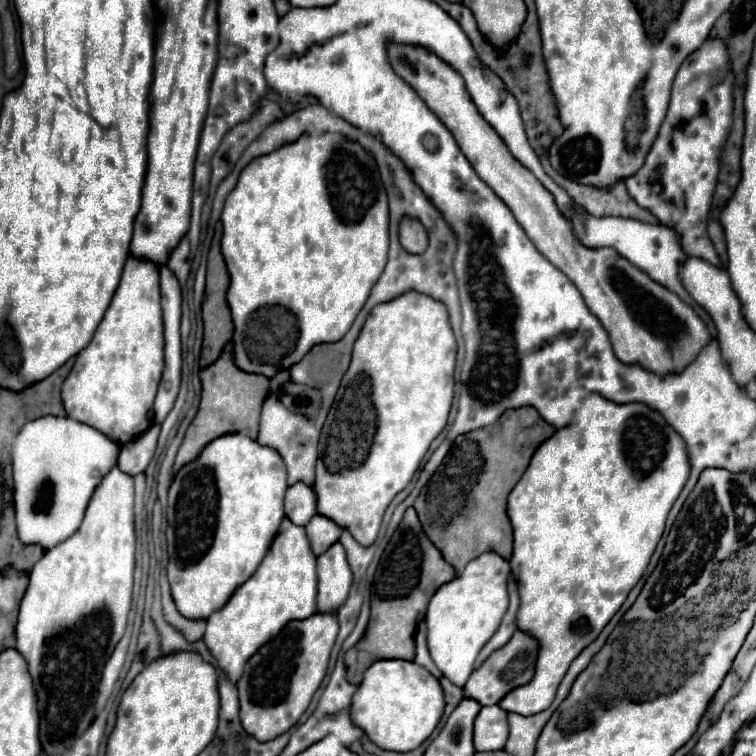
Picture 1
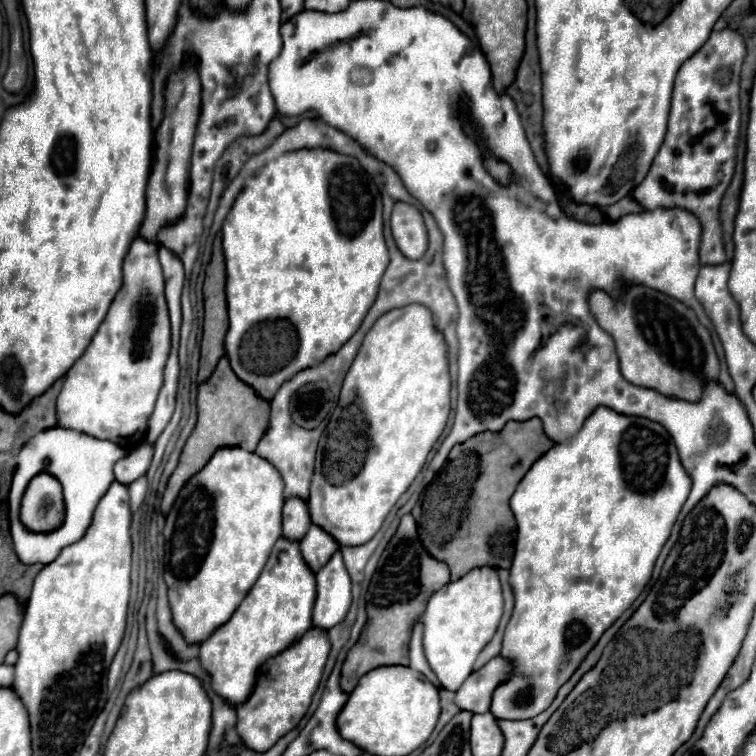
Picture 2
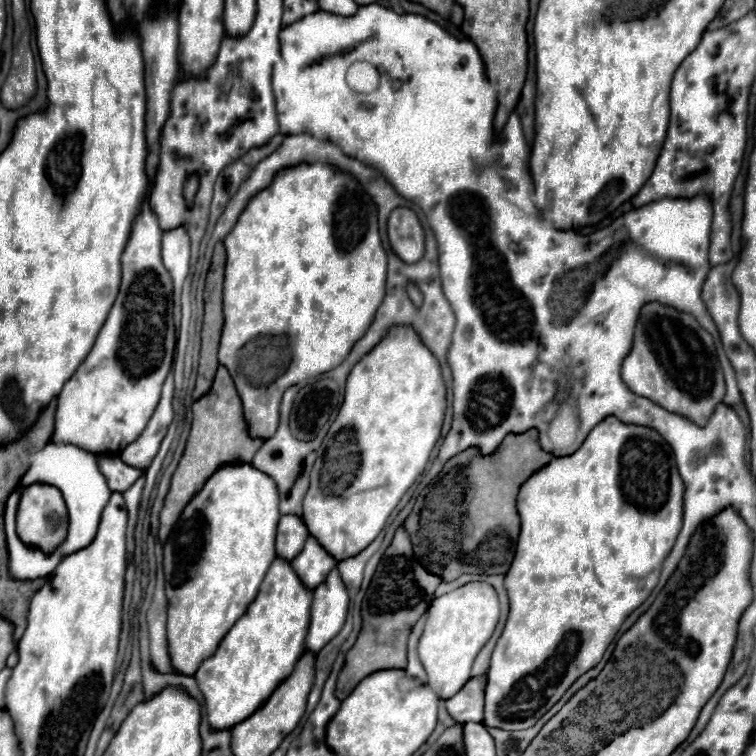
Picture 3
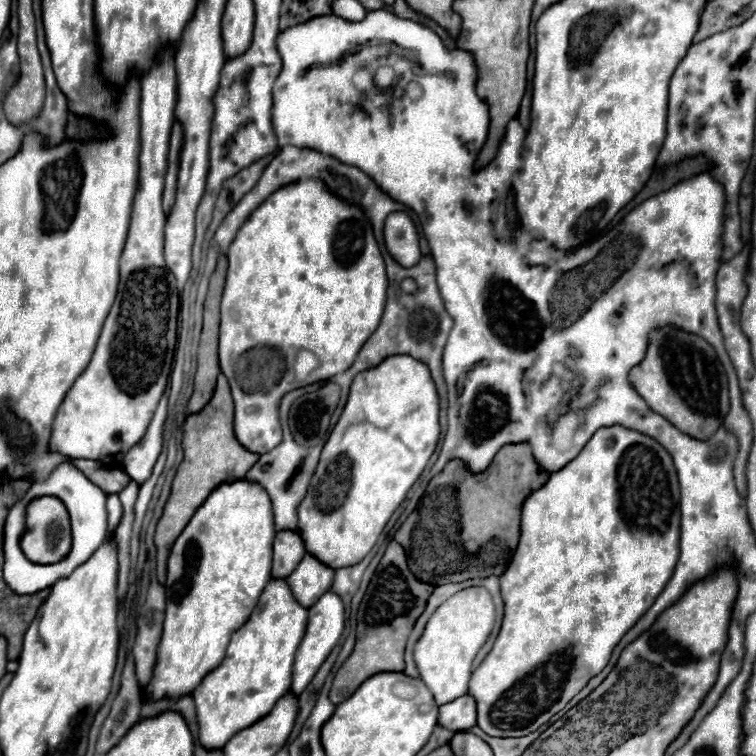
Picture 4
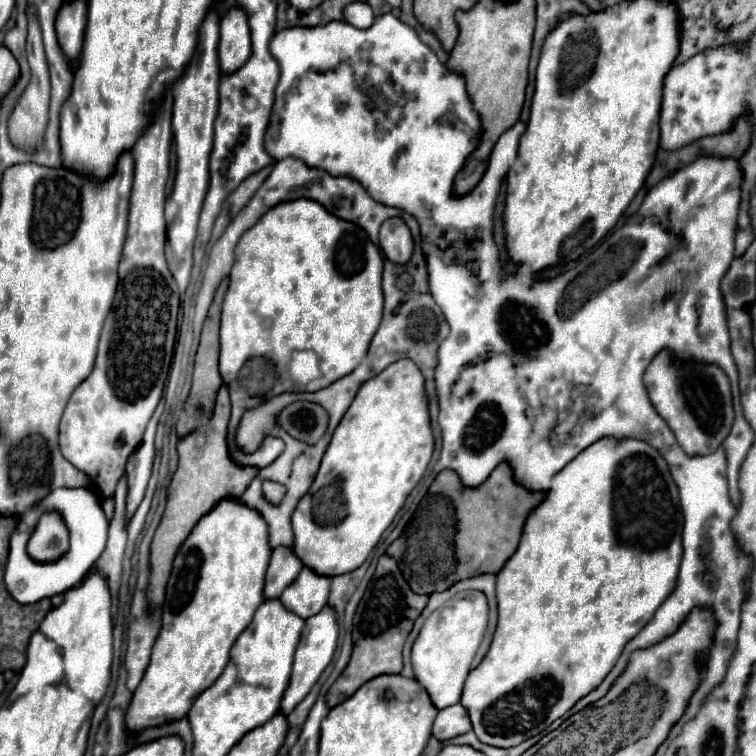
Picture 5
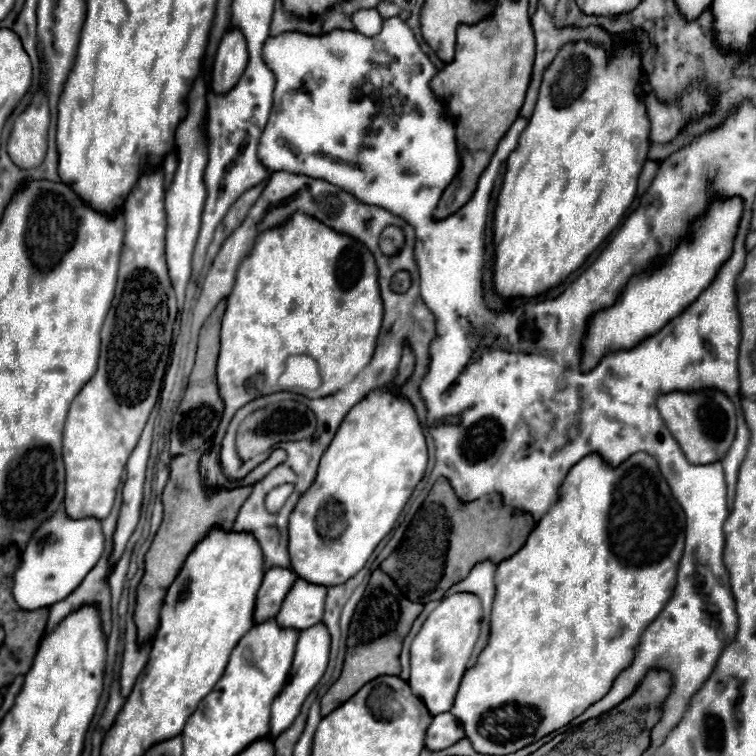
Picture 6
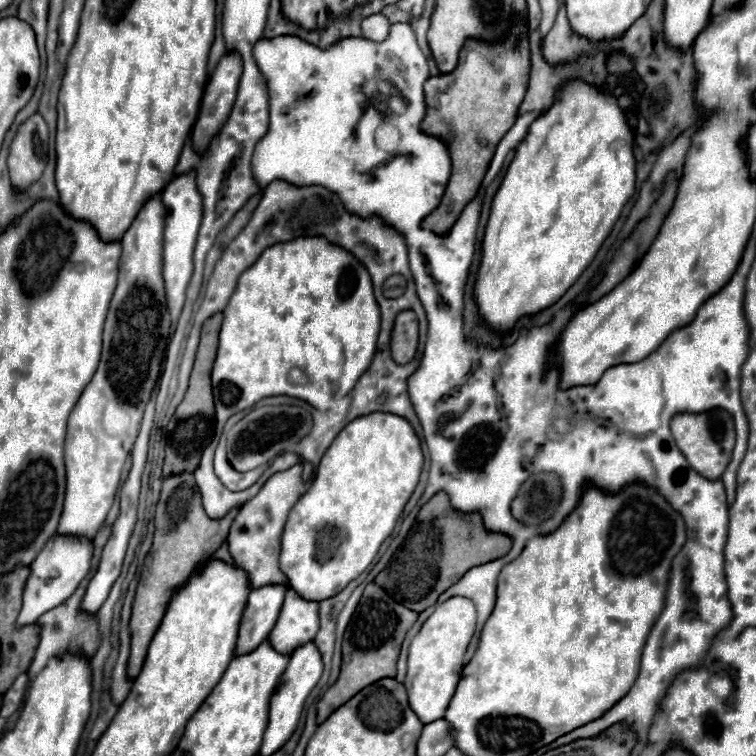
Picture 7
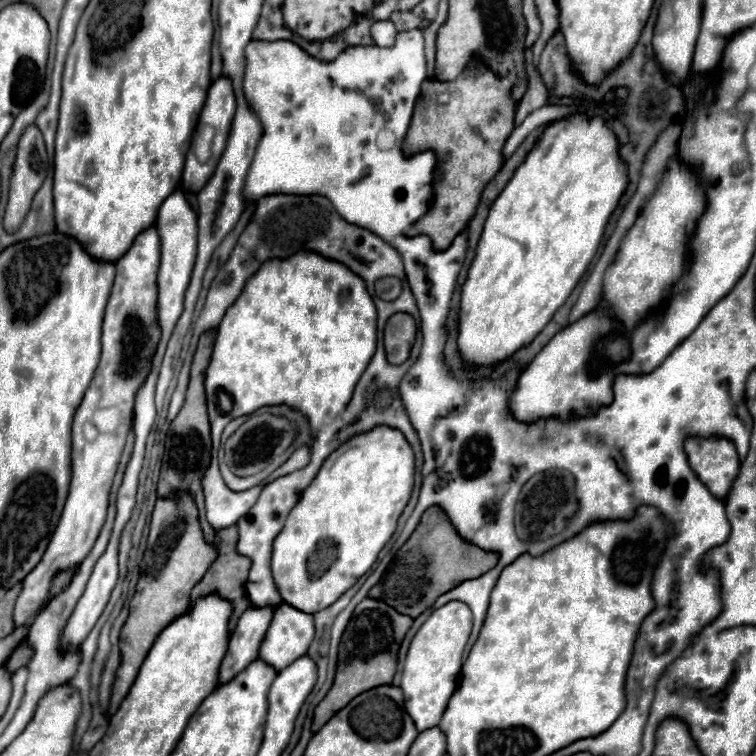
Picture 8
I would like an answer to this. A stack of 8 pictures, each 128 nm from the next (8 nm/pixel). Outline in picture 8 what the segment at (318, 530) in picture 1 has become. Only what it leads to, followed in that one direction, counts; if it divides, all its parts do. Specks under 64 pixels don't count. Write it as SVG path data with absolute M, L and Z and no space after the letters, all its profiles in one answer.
M282 602L274 612L270 632L266 632L266 640L262 640L258 656L280 672L286 664L290 664L290 660L298 660L298 656L306 654L314 640L314 632L312 614L300 612Z

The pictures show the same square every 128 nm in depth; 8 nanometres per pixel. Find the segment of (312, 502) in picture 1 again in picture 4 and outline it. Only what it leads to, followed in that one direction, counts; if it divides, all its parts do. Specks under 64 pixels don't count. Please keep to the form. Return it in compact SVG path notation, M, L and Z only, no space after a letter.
M282 530L274 538L272 552L272 576L290 576L306 554L304 540L296 530Z

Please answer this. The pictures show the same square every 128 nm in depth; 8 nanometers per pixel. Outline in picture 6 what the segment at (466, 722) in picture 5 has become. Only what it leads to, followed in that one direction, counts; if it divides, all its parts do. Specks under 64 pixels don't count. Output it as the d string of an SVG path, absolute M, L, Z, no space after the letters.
M442 712L442 714L434 716L430 728L426 730L426 748L442 750L442 748L448 748L454 742L462 740L464 736L466 736L464 728L456 720L456 716L450 712Z

